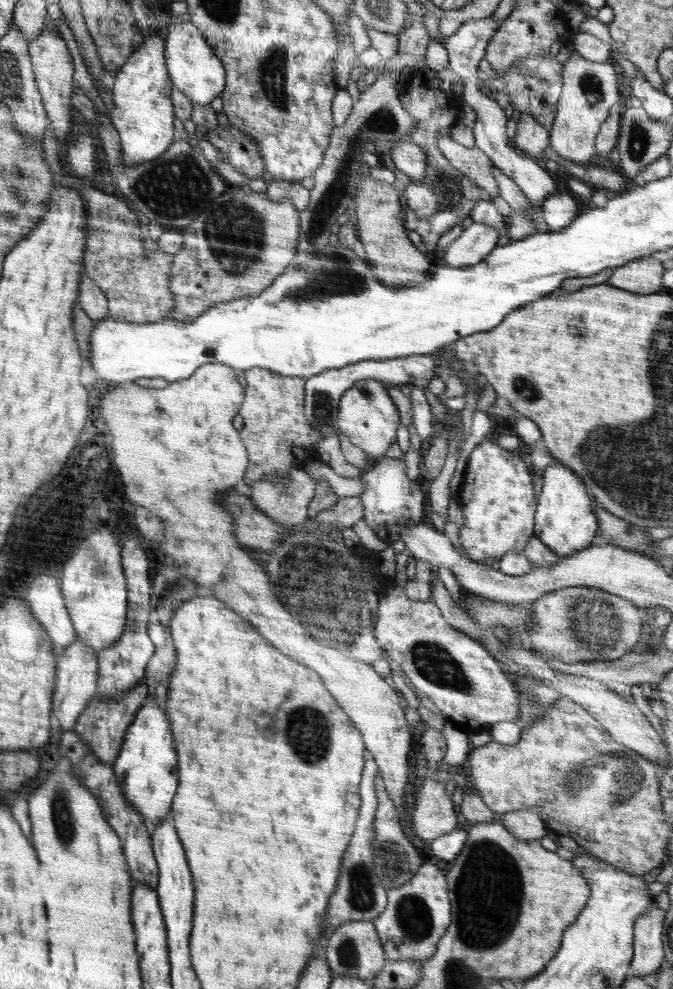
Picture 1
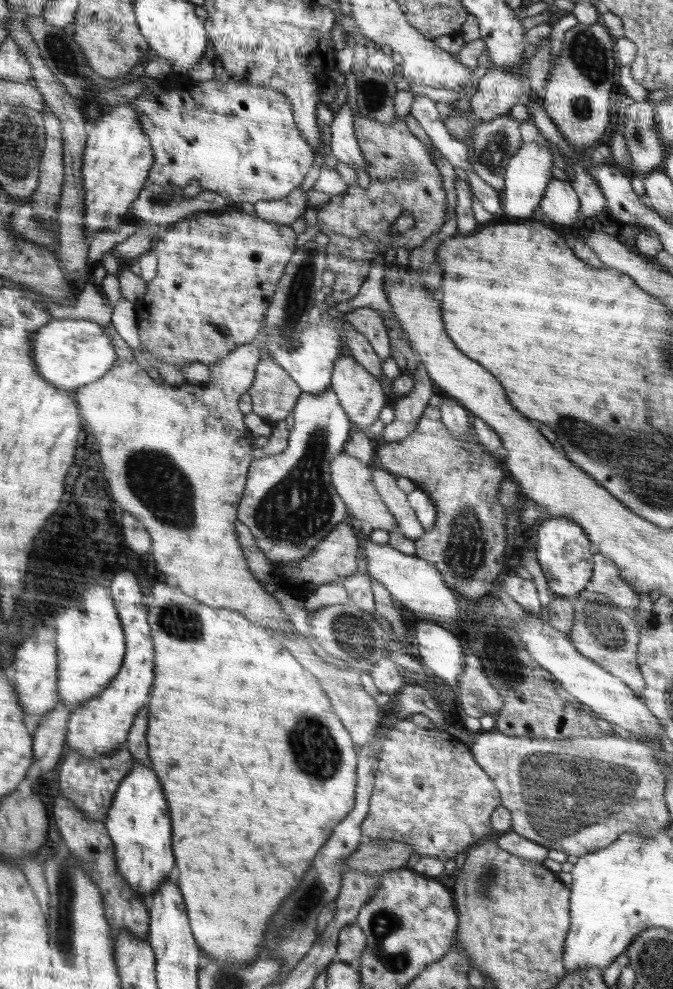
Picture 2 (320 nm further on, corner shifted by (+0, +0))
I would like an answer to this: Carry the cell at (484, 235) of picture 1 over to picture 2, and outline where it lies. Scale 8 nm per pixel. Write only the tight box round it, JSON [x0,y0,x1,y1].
[499,141,553,220]

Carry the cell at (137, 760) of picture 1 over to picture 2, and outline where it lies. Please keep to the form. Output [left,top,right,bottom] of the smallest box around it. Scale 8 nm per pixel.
[104,762,174,896]

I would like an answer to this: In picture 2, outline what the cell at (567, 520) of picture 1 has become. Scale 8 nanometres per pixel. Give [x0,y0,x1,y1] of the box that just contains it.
[535,516,593,598]

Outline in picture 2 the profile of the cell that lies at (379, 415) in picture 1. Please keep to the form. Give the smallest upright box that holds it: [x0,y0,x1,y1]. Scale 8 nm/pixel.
[330,352,386,432]

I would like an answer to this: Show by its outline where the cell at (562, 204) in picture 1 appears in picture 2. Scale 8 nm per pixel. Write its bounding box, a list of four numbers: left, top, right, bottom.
[539,179,580,224]

